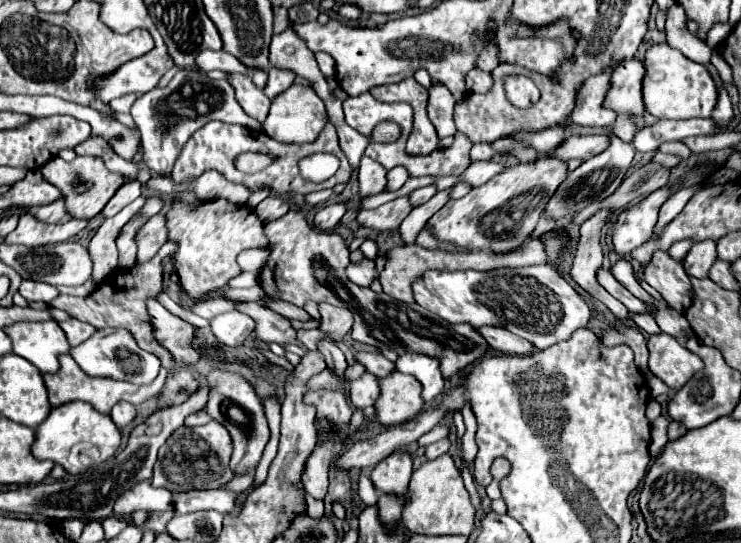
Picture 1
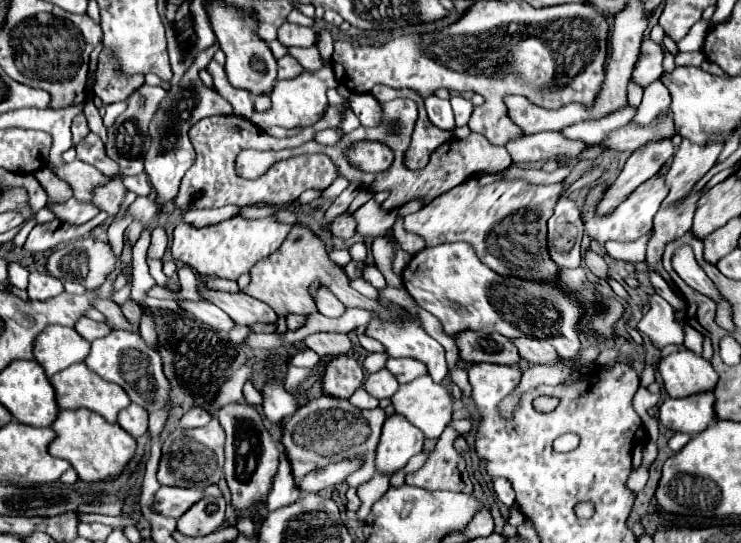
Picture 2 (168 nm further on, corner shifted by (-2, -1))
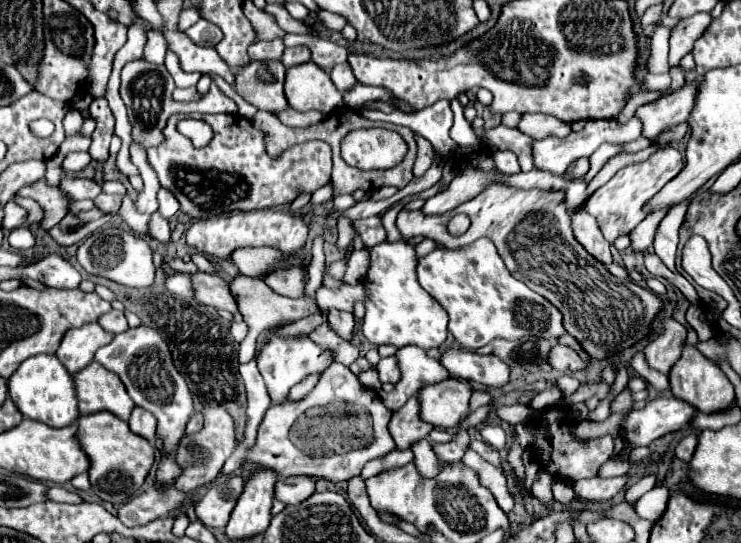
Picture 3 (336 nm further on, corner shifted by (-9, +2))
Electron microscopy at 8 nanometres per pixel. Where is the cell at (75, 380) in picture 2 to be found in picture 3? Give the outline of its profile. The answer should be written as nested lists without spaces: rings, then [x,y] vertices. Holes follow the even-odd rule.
[[[92,361],[88,367],[74,375],[76,397],[82,415],[96,411],[110,411],[116,417],[128,421],[134,401],[128,397],[126,387],[112,371],[106,371],[100,363]]]

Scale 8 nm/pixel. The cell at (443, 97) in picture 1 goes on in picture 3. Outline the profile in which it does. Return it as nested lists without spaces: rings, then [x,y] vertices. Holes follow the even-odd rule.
[[[446,99],[440,101],[440,105],[430,105],[412,114],[400,111],[384,114],[378,110],[361,110],[360,113],[371,121],[390,122],[414,129],[416,133],[424,135],[434,145],[436,153],[444,157],[452,157],[456,149],[456,143],[448,135],[452,127],[452,109],[450,109],[450,101]]]

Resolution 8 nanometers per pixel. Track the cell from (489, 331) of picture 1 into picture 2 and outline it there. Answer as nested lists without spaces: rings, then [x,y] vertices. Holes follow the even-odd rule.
[[[517,338],[515,346],[519,348],[519,354],[529,364],[555,364],[559,360],[555,348],[549,342],[539,342],[531,338]]]

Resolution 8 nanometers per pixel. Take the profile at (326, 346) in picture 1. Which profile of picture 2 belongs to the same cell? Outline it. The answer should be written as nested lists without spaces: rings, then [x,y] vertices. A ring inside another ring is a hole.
[[[337,356],[331,366],[327,366],[323,392],[335,394],[335,398],[349,398],[363,382],[363,368],[353,356]]]

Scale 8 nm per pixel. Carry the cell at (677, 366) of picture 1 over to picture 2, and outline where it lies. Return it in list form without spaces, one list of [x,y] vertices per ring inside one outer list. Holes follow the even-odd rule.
[[[691,350],[675,352],[661,358],[659,372],[671,398],[687,398],[693,394],[711,392],[715,390],[719,380],[715,368]]]

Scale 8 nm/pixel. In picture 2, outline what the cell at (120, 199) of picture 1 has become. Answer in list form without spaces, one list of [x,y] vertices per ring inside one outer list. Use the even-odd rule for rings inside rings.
[[[117,180],[107,182],[107,184],[97,186],[97,188],[93,190],[93,204],[95,204],[99,210],[105,210],[109,216],[115,216],[115,214],[119,212],[123,194],[125,194],[123,182],[117,182]]]

